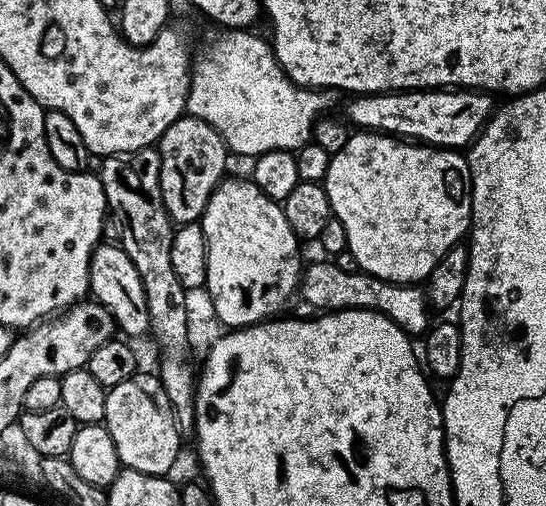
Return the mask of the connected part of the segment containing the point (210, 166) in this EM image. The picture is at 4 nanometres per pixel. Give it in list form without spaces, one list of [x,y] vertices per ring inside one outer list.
[[[183,115],[163,131],[155,148],[161,155],[162,199],[174,226],[200,222],[211,195],[226,176],[225,164],[231,160],[225,140],[203,119]]]

